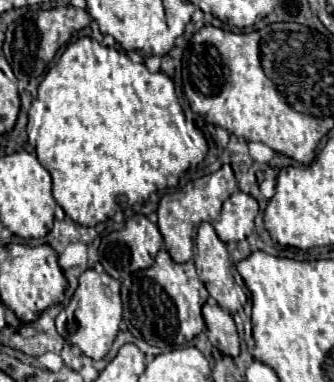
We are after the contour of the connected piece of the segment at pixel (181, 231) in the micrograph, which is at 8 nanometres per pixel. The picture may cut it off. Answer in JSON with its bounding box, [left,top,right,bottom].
[158,164,238,262]

